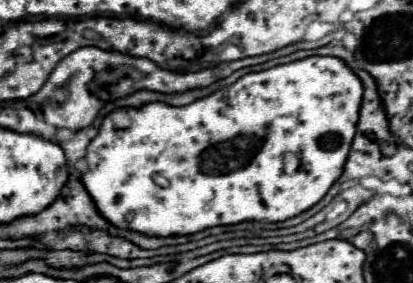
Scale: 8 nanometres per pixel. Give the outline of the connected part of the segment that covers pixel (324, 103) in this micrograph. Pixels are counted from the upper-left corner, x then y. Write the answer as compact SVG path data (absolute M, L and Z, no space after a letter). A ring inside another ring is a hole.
M312 55L300 61L292 61L286 65L276 65L266 71L256 71L240 77L230 87L218 89L208 97L202 97L190 105L184 107L172 107L166 103L146 103L142 107L126 107L124 111L118 109L114 113L108 113L100 125L98 135L90 141L86 149L86 161L88 161L88 173L82 177L82 183L86 185L88 193L92 195L94 203L98 205L98 211L116 227L140 231L144 235L156 235L156 237L168 237L168 235L192 235L208 227L216 225L232 225L240 221L286 221L294 215L300 215L314 207L334 185L334 181L342 175L344 163L350 153L350 145L356 133L356 123L360 117L362 107L362 95L364 85L360 77L340 59L340 57L320 57ZM286 153L298 153L300 155L300 171L296 175L286 175L282 167L282 157Z

